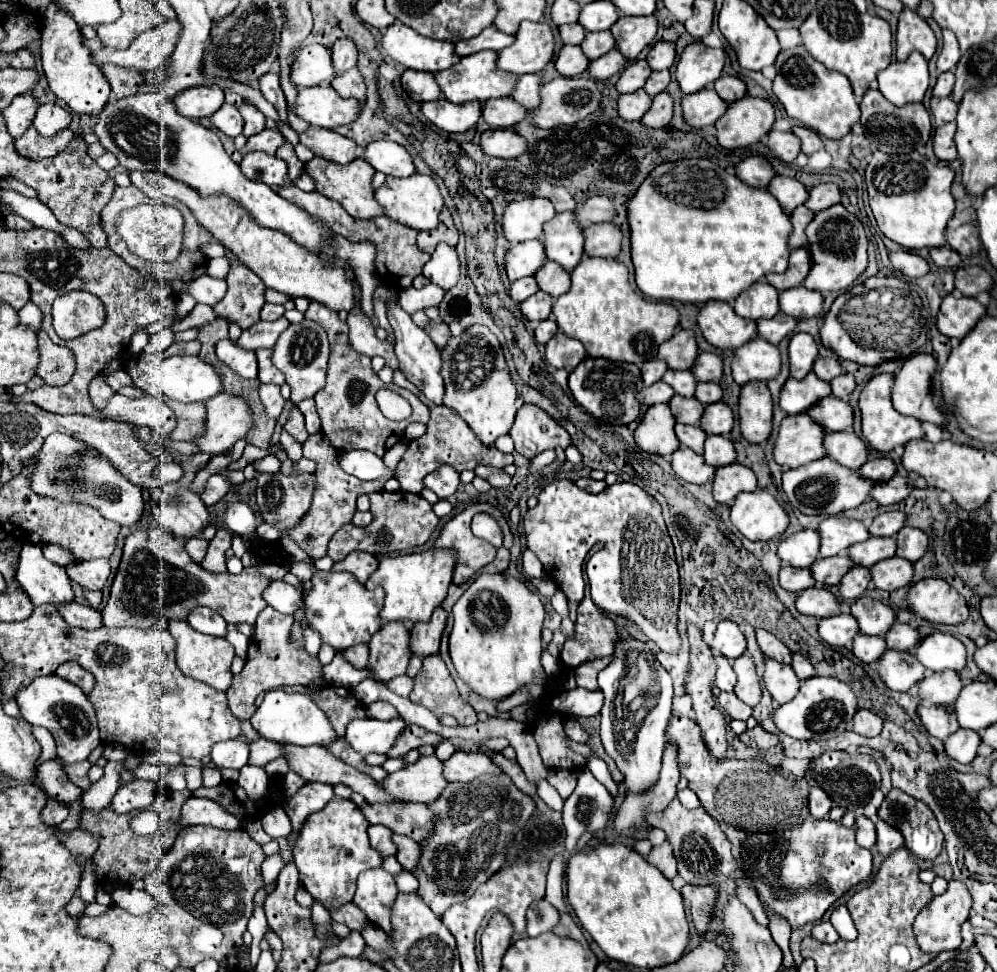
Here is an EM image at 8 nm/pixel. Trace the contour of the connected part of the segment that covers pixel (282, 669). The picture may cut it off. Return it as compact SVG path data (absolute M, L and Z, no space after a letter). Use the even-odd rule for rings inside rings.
M267 606L257 617L255 633L249 639L249 655L243 671L233 677L233 685L227 689L229 707L233 707L233 715L239 719L251 719L255 713L255 699L263 691L293 687L293 685L309 685L315 679L323 677L323 665L317 657L309 655L303 647L295 647L291 641L293 615L284 615Z

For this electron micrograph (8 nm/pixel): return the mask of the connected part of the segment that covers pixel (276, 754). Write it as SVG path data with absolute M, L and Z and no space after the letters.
M263 737L259 741L255 741L255 743L249 743L249 745L251 745L249 765L265 767L269 761L285 757L285 747L281 743L273 743L273 741L267 741Z

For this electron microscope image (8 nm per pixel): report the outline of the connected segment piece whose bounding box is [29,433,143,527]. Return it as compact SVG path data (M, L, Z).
M53 433L51 437L45 439L33 463L35 469L29 479L33 493L43 497L53 497L61 503L69 503L69 501L85 503L97 509L99 513L103 513L105 519L117 521L119 525L127 525L127 527L133 527L141 519L141 511L143 511L141 489L131 481L127 481L127 477L123 477L107 457L99 455L83 441L77 441L63 433Z

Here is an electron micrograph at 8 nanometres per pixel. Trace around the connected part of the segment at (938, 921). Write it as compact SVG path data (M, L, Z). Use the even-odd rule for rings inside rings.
M951 879L947 891L943 895L937 895L915 919L913 931L915 931L919 947L925 953L933 953L933 955L939 955L941 951L959 949L959 945L961 945L961 925L967 921L971 905L973 905L973 899L971 899L971 893L969 893L967 885L963 881Z

